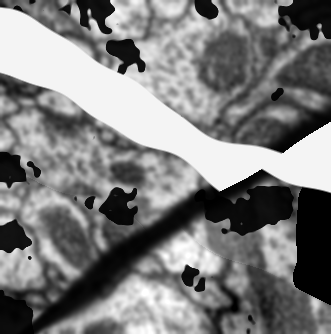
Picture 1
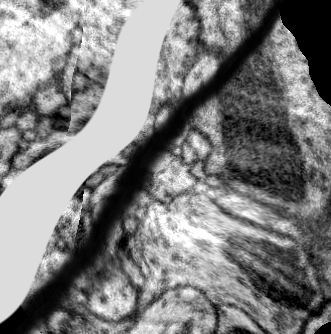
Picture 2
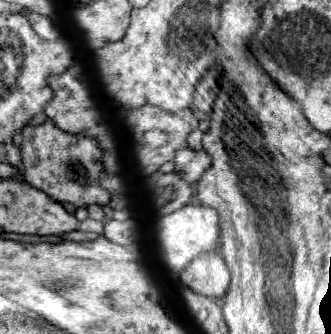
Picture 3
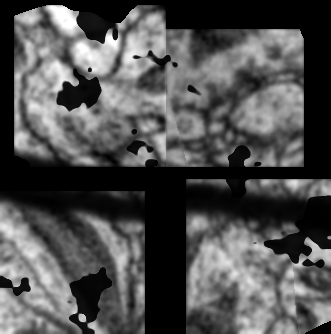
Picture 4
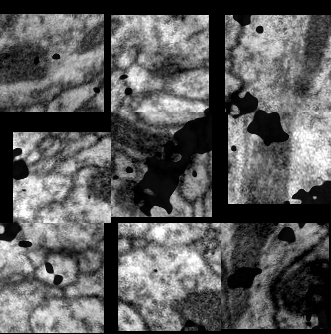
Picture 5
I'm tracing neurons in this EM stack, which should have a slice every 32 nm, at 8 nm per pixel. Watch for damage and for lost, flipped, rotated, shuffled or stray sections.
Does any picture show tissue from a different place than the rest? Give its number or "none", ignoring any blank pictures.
none

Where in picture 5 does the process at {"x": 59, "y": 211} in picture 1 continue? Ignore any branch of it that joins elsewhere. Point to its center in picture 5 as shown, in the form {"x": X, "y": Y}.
{"x": 19, "y": 197}

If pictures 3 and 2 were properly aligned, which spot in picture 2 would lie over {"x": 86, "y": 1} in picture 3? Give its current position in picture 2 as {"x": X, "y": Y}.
{"x": 186, "y": 330}

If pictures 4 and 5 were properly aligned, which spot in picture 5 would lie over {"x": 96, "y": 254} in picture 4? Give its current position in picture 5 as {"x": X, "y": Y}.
{"x": 254, "y": 192}

